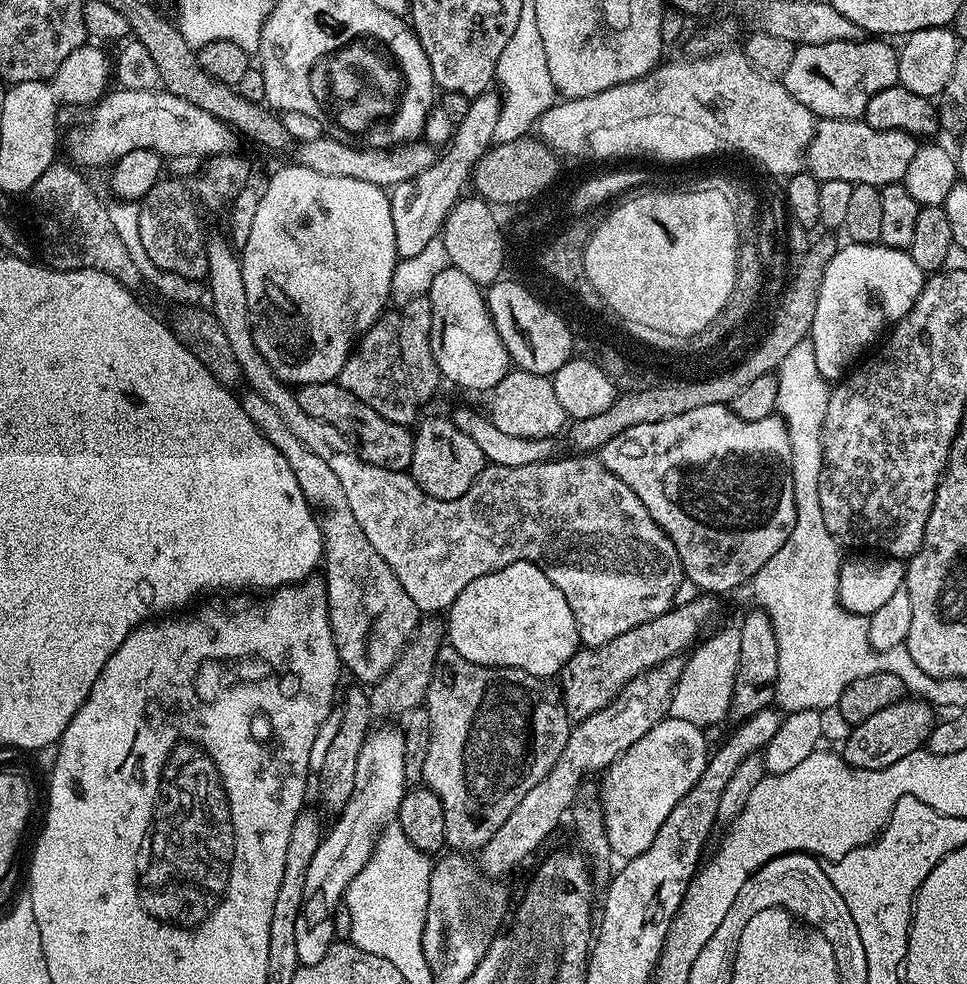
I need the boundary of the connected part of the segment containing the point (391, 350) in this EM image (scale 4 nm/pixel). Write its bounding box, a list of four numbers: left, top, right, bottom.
[338,315,418,426]

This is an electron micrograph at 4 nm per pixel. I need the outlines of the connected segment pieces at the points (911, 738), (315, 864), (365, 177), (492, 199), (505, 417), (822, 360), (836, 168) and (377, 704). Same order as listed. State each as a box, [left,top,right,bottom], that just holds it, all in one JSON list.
[[842,698,934,770],[294,727,406,965],[295,134,438,190],[470,138,561,206],[486,367,566,438],[810,242,926,382],[806,120,918,189],[368,618,446,717]]

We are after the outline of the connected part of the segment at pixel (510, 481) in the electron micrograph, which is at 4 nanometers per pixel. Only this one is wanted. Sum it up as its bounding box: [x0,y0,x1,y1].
[206,235,685,648]

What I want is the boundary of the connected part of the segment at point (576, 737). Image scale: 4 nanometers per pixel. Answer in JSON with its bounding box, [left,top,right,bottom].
[478,657,684,878]

